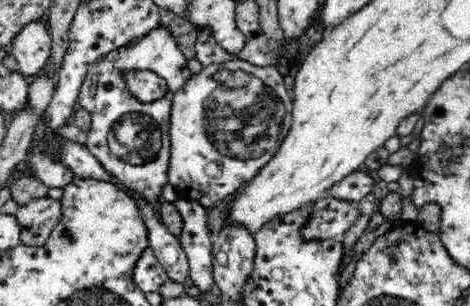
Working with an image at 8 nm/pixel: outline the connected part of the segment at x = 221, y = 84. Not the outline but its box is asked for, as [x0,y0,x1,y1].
[168,59,293,209]

